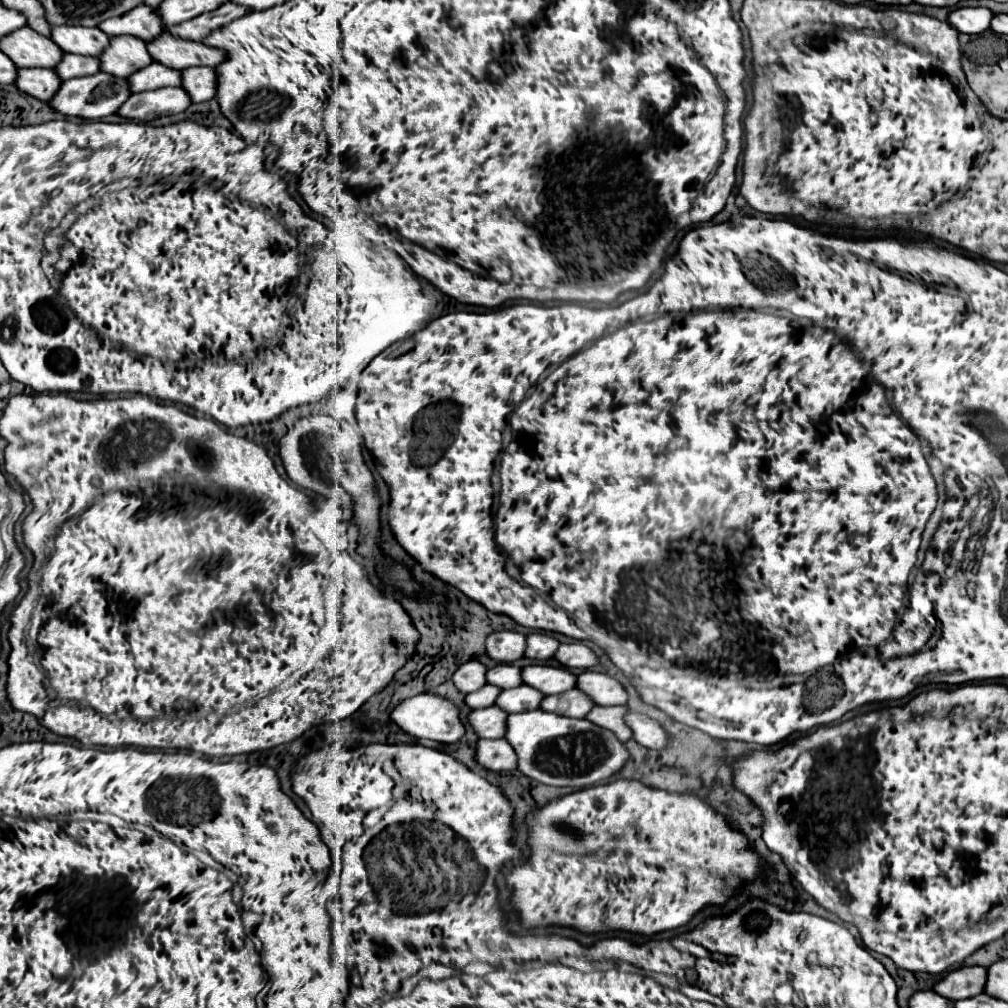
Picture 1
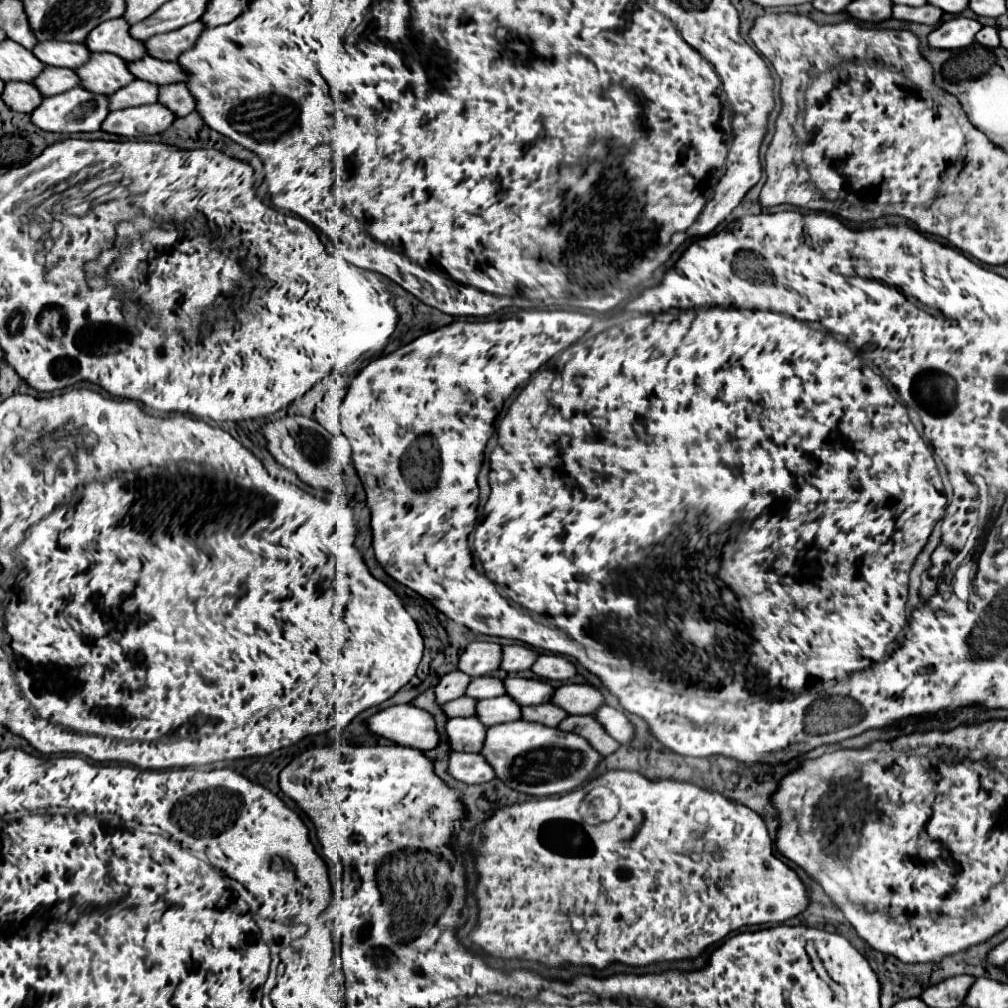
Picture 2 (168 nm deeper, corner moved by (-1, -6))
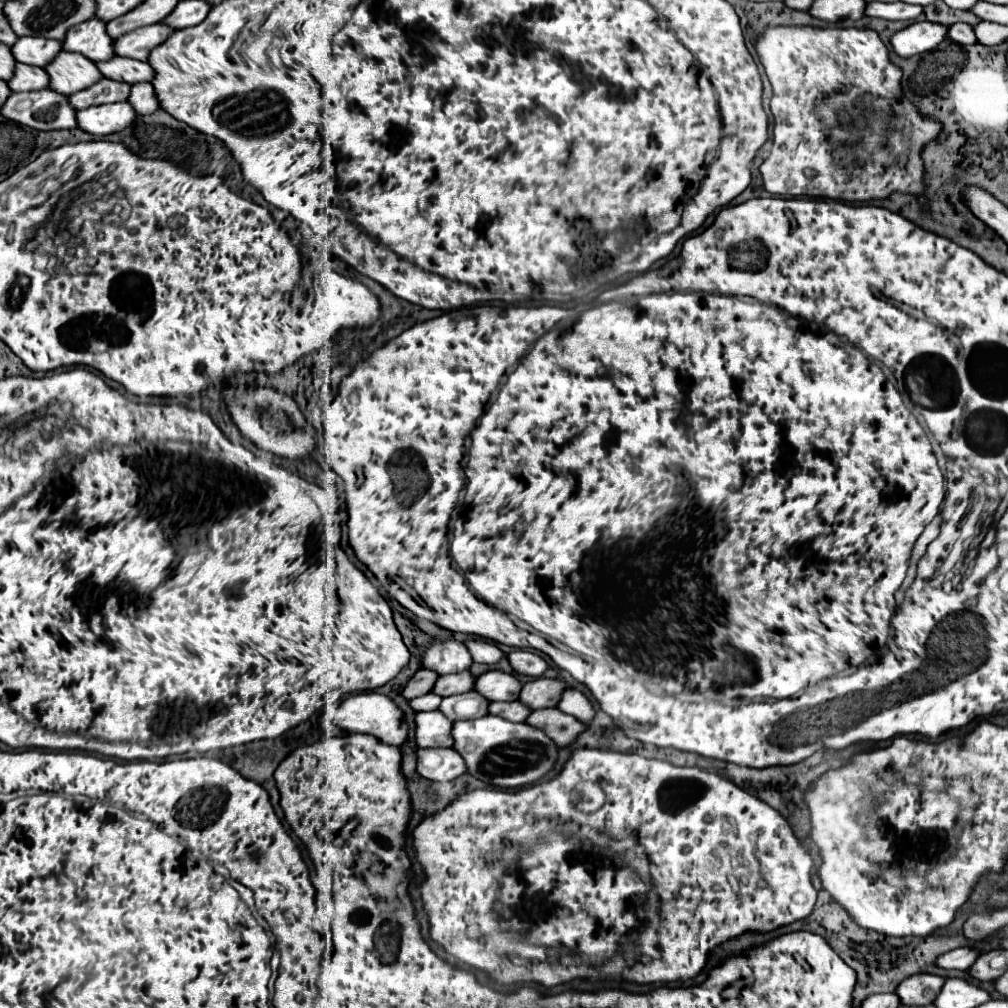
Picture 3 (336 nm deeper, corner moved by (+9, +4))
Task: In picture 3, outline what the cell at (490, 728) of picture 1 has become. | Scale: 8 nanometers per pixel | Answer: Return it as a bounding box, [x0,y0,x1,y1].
[416,710,454,748]

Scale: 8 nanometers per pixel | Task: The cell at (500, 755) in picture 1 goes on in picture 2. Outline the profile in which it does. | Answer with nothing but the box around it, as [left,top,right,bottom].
[448,752,494,784]

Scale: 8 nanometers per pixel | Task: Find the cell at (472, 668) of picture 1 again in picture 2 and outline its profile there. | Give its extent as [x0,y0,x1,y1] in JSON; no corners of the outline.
[434,672,470,704]

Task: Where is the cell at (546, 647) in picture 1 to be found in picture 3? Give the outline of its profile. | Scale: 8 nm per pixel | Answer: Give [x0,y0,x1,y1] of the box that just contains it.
[466,638,506,664]

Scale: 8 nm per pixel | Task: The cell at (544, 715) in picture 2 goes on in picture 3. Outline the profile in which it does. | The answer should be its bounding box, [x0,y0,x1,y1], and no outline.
[490,700,530,722]

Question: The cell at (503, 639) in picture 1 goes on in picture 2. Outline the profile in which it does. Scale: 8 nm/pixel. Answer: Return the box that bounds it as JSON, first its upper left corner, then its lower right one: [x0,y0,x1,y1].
[456,642,500,678]

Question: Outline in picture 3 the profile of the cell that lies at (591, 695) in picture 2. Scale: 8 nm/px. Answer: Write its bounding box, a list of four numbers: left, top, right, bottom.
[520,678,566,710]

